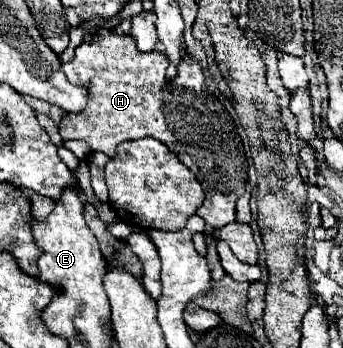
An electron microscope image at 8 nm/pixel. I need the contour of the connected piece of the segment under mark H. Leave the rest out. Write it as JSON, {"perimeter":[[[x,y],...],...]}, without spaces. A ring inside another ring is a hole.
{"perimeter":[[[110,31],[108,35],[92,35],[84,41],[76,49],[76,57],[62,65],[62,71],[70,83],[78,83],[90,93],[82,113],[72,113],[72,119],[60,121],[58,129],[64,141],[84,139],[92,151],[102,151],[108,157],[114,157],[120,143],[154,137],[176,153],[196,175],[206,191],[206,199],[196,211],[206,221],[206,259],[212,279],[222,279],[226,273],[220,265],[212,231],[236,221],[234,207],[238,197],[246,191],[248,159],[232,117],[204,85],[200,63],[184,55],[178,65],[178,75],[166,81],[166,55],[156,51],[140,53],[132,37],[122,37]]]}

